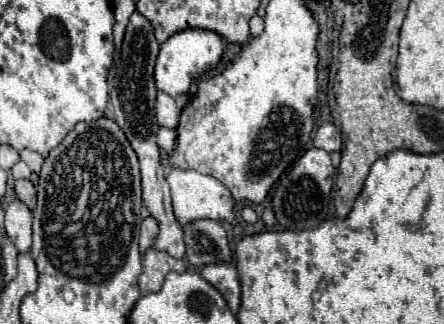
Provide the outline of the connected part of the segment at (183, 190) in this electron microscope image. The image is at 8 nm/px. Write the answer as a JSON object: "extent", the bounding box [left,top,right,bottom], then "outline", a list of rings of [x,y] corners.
{"extent":[167,167,235,225],"outline":[[[173,167],[167,177],[167,183],[171,187],[173,211],[181,225],[195,221],[195,219],[215,219],[215,221],[227,221],[235,225],[235,199],[219,179],[209,177],[205,173],[197,173],[193,169]]]}

